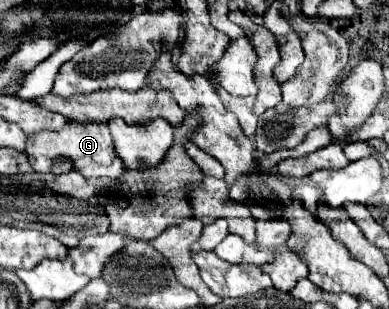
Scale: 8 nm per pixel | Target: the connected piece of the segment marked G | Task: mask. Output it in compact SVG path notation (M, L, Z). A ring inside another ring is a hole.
M68 121L60 131L42 131L40 135L30 135L28 143L24 147L24 153L28 159L32 159L32 169L40 173L50 173L52 165L58 157L72 159L74 167L84 175L84 177L110 177L116 179L120 177L126 169L122 159L116 155L112 137L108 127L104 123L76 123Z

